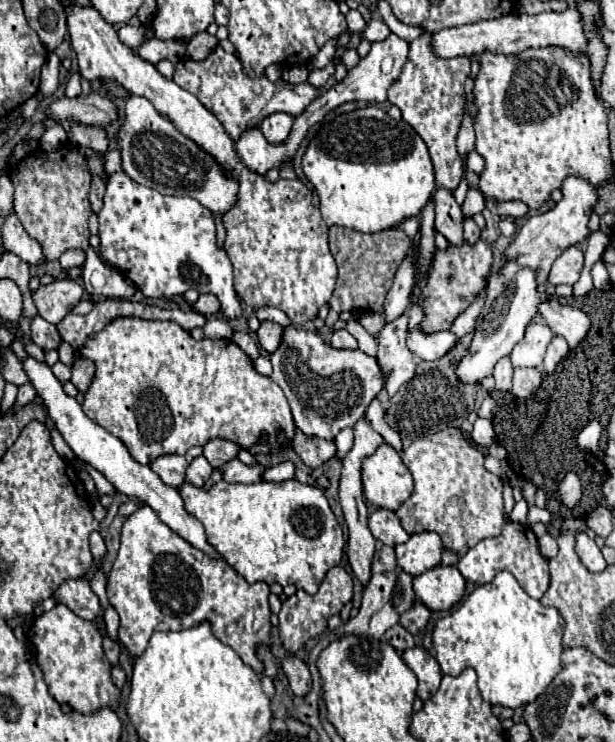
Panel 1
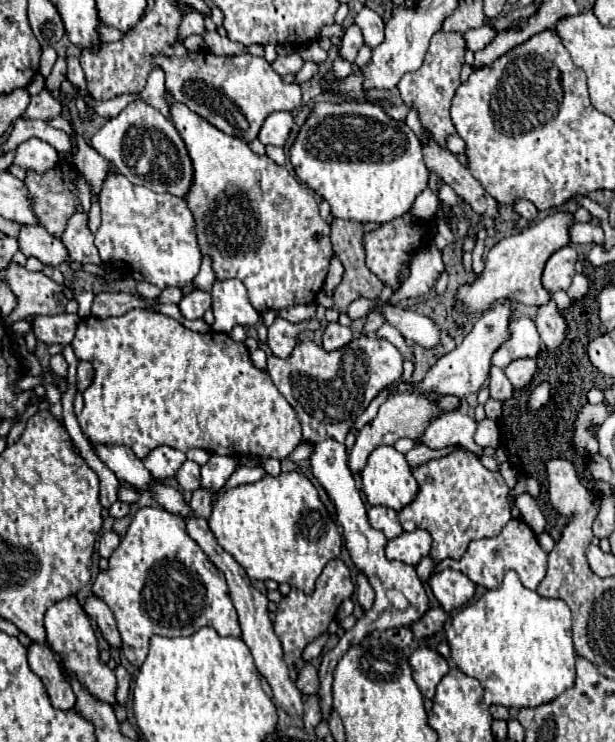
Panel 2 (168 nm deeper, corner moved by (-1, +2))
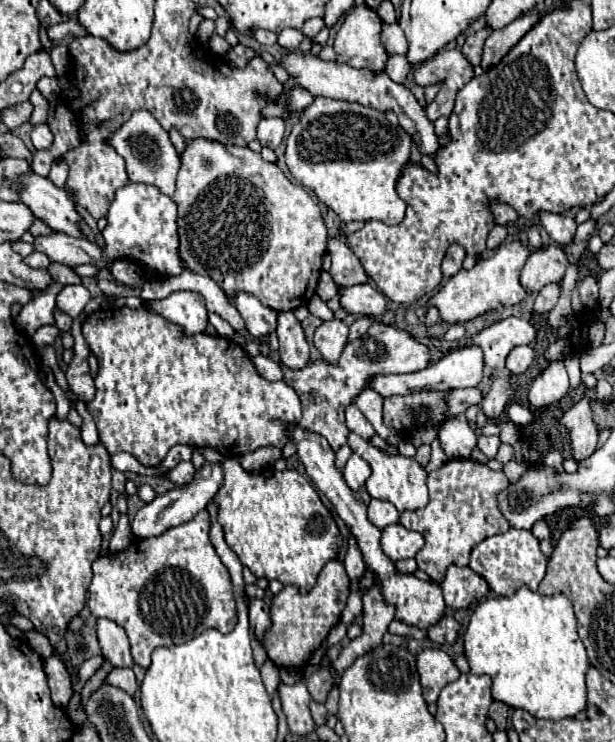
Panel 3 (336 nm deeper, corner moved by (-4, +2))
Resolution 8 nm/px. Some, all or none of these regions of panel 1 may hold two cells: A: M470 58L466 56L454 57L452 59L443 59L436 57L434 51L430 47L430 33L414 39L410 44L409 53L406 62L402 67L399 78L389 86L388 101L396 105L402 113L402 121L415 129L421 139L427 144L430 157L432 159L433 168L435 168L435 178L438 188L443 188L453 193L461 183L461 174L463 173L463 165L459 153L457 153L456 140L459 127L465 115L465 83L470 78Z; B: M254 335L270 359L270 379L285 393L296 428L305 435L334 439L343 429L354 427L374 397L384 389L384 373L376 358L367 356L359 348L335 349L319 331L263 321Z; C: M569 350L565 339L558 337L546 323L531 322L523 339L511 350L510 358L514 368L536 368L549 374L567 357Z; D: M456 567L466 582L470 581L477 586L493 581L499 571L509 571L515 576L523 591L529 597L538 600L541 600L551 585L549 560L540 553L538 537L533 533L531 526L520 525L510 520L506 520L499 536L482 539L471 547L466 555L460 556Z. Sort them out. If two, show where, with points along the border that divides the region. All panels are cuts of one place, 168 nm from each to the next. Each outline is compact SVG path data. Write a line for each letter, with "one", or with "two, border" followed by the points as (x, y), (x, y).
A: one
B: two, border (284, 327), (281, 339), (275, 350), (267, 355)
C: two, border (557, 335), (546, 346), (541, 368)
D: one

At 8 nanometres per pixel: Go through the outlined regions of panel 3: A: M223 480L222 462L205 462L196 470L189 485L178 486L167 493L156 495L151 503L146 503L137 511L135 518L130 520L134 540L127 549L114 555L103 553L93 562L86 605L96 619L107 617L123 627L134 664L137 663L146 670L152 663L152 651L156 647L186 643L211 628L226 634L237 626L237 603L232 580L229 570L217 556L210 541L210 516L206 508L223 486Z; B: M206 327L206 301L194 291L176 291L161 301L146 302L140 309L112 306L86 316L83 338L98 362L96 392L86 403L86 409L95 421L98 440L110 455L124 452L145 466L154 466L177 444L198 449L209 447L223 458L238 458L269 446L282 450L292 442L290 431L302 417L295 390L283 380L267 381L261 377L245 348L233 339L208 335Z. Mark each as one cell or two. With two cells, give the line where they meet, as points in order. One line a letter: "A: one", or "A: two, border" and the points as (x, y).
A: two, border (205, 508), (199, 510), (189, 520), (171, 526), (159, 534), (134, 538)
B: two, border (144, 307), (175, 322), (187, 335), (204, 332)

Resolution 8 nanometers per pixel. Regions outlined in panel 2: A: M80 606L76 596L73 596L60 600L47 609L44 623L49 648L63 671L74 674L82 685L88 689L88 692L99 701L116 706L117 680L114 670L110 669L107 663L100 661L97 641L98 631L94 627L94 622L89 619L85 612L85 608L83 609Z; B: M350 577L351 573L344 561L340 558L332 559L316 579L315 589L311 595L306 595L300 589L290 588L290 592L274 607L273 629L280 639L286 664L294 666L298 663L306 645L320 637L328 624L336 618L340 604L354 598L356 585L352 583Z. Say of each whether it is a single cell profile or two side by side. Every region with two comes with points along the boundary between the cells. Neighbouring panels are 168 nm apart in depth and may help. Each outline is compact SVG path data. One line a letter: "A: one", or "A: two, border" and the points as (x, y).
A: one
B: one

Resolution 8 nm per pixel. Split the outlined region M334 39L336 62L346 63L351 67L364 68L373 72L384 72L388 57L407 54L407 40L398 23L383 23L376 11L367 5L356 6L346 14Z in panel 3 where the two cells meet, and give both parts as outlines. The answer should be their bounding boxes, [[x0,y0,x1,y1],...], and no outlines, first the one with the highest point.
[[334,5,387,72],[380,23,407,57]]

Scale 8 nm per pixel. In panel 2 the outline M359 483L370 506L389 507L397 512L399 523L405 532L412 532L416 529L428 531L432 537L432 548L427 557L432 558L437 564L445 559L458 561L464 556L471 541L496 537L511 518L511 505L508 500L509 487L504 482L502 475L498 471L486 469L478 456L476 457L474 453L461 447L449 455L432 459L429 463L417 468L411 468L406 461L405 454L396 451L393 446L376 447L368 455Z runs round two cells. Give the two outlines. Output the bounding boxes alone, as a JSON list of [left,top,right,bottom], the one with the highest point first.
[[359,446,419,512],[397,448,510,564]]

